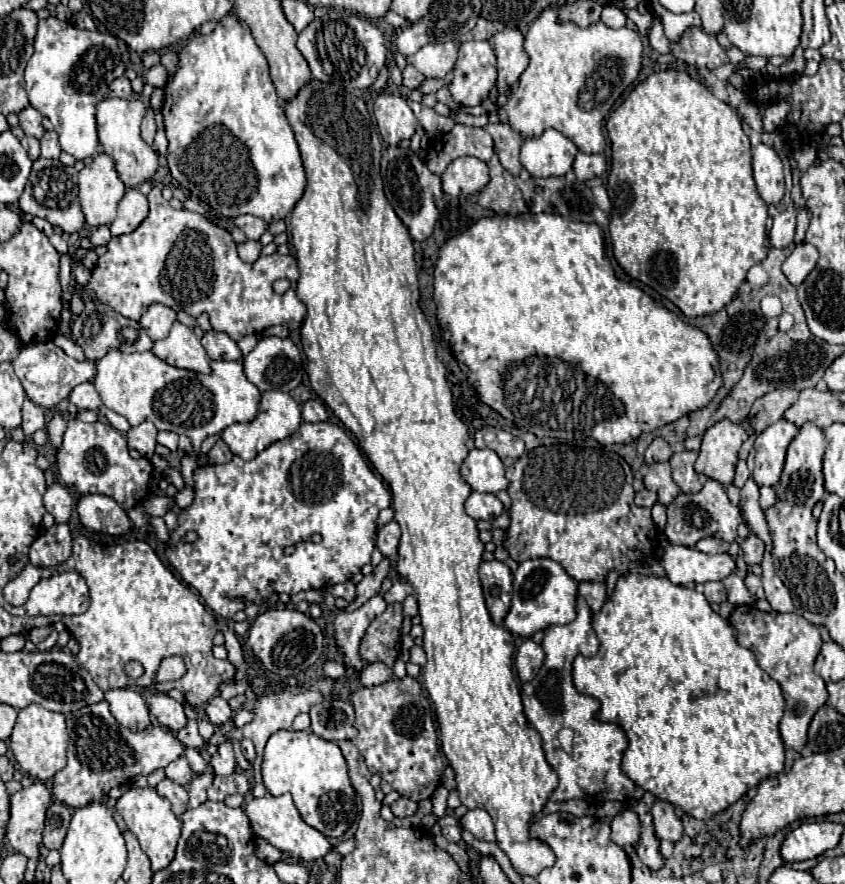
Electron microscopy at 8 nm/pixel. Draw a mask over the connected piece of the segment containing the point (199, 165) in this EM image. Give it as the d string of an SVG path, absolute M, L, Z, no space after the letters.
M233 14L219 20L211 34L193 36L179 52L179 70L165 86L163 118L169 140L167 162L171 176L201 202L209 204L215 214L225 218L251 214L269 224L285 220L305 192L307 180L299 148L285 118L283 102L269 78L267 60L249 34L249 28Z

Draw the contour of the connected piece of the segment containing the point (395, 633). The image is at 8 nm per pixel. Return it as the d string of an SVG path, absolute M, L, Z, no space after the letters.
M387 604L387 610L371 620L359 648L365 662L381 660L393 668L401 650L401 622L401 604Z

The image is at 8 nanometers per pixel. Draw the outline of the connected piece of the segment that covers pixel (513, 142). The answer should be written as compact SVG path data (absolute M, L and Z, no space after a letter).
M487 124L485 130L491 134L491 138L495 142L495 152L499 156L503 168L513 176L519 176L523 170L523 166L519 162L523 138L515 130L511 130L509 124Z

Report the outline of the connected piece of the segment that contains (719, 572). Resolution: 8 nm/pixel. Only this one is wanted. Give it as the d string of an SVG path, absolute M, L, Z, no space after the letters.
M667 540L661 546L667 578L679 586L723 580L735 570L735 560L729 554L703 554L689 546L669 544Z

